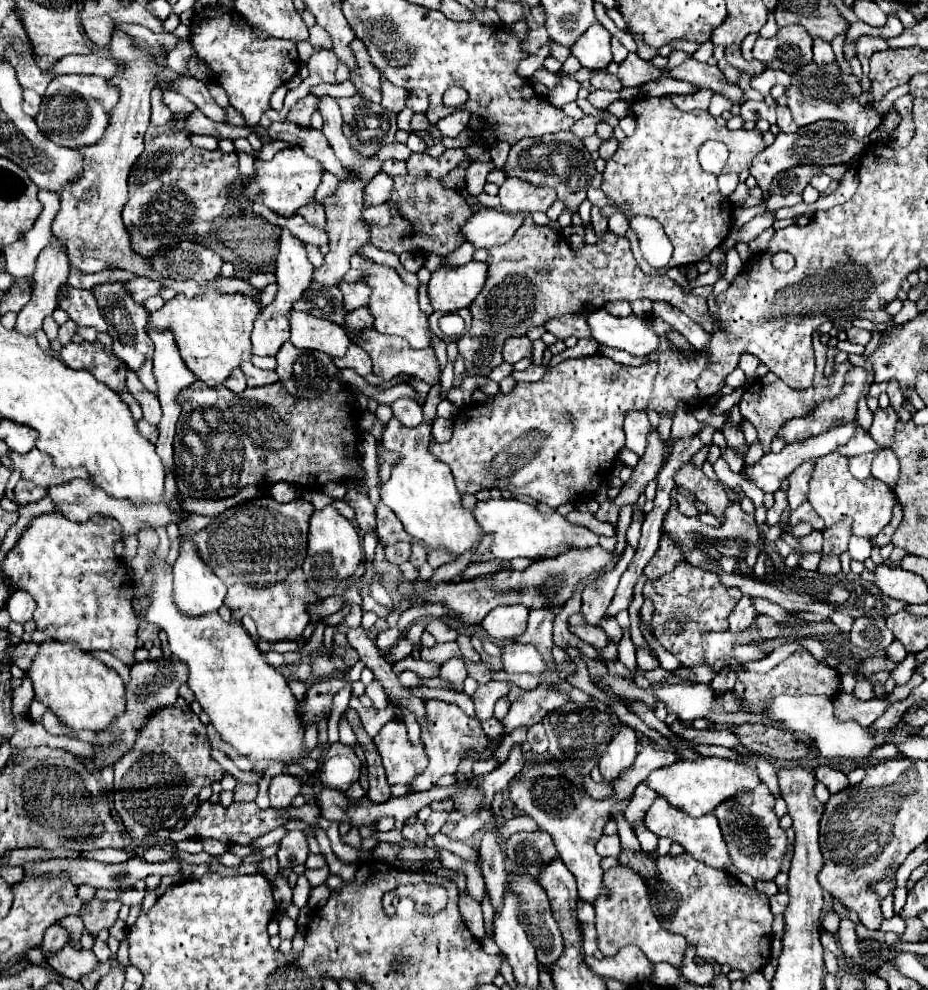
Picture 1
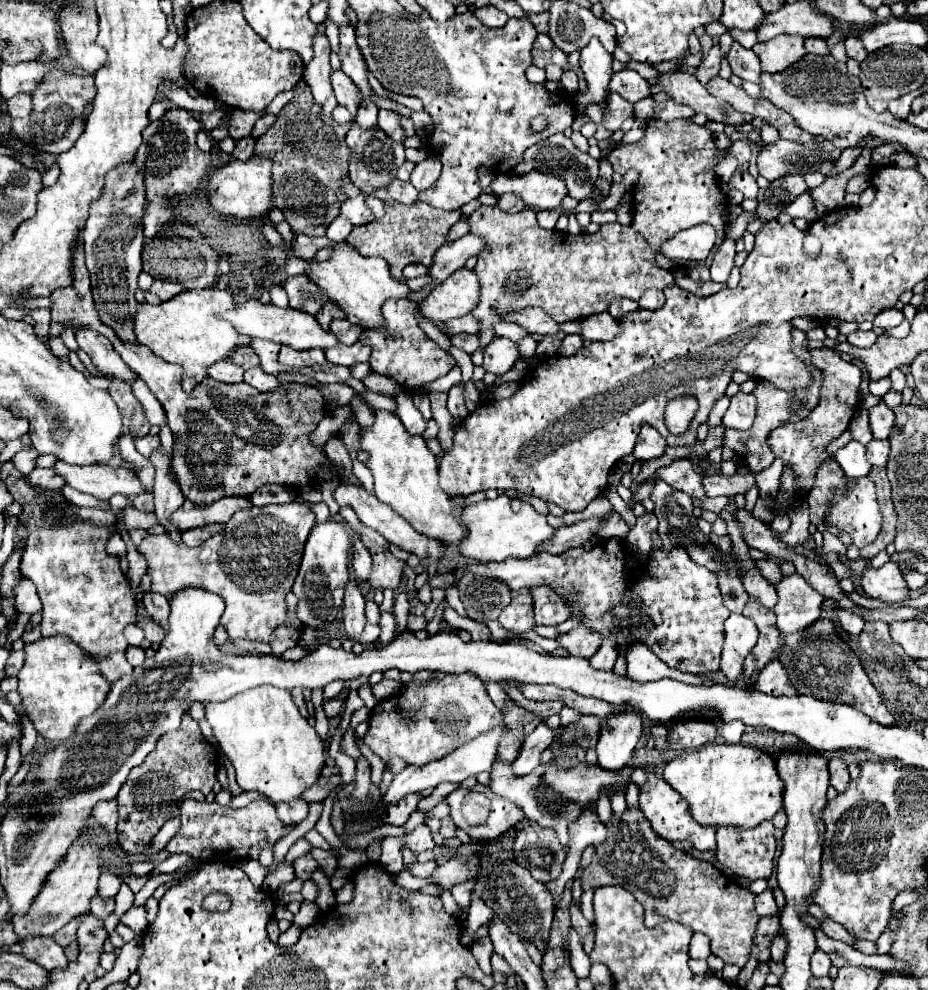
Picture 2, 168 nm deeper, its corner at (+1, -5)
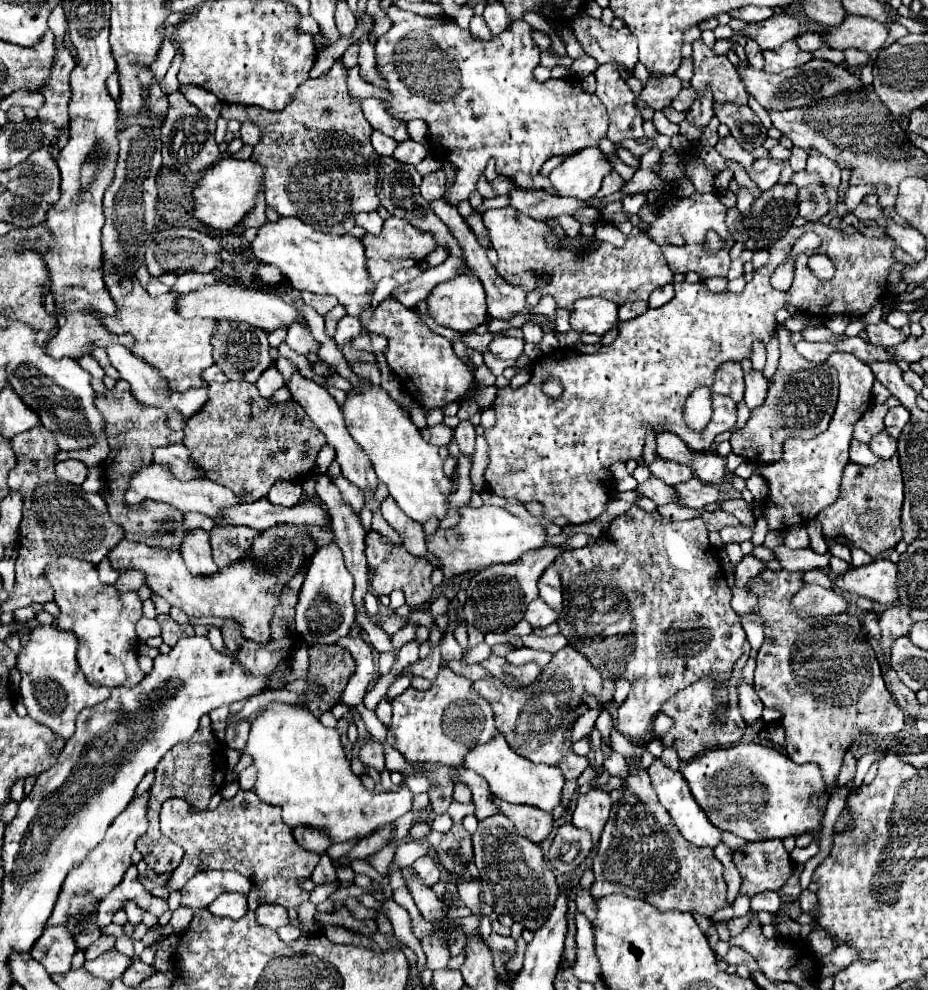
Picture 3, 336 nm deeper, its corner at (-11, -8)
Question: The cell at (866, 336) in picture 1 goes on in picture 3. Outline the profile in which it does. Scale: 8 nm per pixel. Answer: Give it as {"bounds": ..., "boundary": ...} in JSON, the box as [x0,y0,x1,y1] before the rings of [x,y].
{"bounds":[866,323,906,347],"boundary":[[[888,323],[868,325],[866,335],[868,335],[868,341],[872,345],[880,345],[880,347],[894,347],[894,345],[898,345],[898,343],[902,343],[906,339],[900,329],[894,329]]]}

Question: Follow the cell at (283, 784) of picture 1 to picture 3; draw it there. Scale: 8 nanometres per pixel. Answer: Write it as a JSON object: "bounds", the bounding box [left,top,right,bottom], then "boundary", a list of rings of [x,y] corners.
{"bounds":[294,827,332,855],"boundary":[[[300,827],[300,831],[294,831],[294,839],[304,849],[316,851],[320,855],[332,845],[332,841],[328,839],[328,833],[326,831],[312,831],[312,827]]]}

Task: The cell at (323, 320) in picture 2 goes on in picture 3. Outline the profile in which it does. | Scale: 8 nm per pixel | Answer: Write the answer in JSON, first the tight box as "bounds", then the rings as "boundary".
{"bounds":[326,305,346,337],"boundary":[[[336,305],[330,313],[326,313],[326,333],[332,337],[334,333],[336,333],[336,325],[338,325],[338,321],[342,319],[346,315],[346,311],[344,311],[344,307],[340,307],[340,305]]]}

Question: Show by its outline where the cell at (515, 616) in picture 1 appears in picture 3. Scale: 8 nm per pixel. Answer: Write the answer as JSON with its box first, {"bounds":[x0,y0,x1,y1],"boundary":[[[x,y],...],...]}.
{"bounds":[524,599,556,629],"boundary":[[[536,599],[536,601],[532,601],[532,603],[528,605],[524,619],[526,619],[532,627],[544,629],[544,627],[548,627],[552,621],[556,621],[556,613],[554,613],[554,609],[552,609],[548,603],[544,603],[542,599]]]}

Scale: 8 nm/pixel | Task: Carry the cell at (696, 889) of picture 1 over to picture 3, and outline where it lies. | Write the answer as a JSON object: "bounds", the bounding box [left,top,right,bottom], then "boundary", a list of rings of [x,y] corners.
{"bounds":[592,761,728,917],"boundary":[[[636,761],[636,767],[630,767],[630,771],[632,775],[624,781],[622,789],[610,791],[614,801],[610,819],[592,859],[592,897],[598,901],[610,893],[622,893],[644,899],[656,905],[658,911],[698,913],[704,917],[712,917],[718,909],[728,907],[722,863],[714,857],[712,849],[692,847],[692,843],[680,835],[650,787],[650,777],[640,767],[640,761]]]}

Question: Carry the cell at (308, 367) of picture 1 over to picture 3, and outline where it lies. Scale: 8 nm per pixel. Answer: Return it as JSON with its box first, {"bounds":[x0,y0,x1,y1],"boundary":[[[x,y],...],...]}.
{"bounds":[286,323,320,357],"boundary":[[[300,323],[290,325],[288,335],[286,335],[286,345],[292,351],[296,351],[298,355],[304,355],[304,357],[308,353],[318,353],[318,349],[320,349],[320,343],[312,337],[310,329],[304,327],[304,325],[300,325]]]}

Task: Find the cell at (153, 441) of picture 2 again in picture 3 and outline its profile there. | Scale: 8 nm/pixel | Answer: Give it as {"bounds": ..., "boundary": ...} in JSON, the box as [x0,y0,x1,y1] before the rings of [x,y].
{"bounds":[154,445,202,479],"boundary":[[[166,445],[154,449],[154,463],[168,463],[172,465],[172,471],[176,477],[184,479],[198,479],[202,473],[190,463],[190,451],[182,445]]]}

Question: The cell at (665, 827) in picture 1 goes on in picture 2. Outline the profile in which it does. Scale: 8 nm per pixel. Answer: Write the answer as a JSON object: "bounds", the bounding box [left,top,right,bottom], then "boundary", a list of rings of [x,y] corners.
{"bounds":[640,772,716,850],"boundary":[[[646,772],[646,784],[640,788],[640,810],[644,810],[652,828],[662,838],[666,838],[670,842],[690,840],[690,842],[694,842],[696,850],[714,850],[716,828],[704,828],[704,826],[696,824],[696,820],[690,814],[688,802],[680,794],[676,794],[674,788],[668,788],[668,782],[662,780],[662,776],[658,776],[654,772]]]}

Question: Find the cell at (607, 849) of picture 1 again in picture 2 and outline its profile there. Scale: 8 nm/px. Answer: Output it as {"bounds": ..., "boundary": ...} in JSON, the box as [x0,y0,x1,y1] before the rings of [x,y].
{"bounds":[597,790,613,824],"boundary":[[[601,790],[597,804],[597,813],[603,824],[606,824],[613,814],[610,804],[610,795],[607,790]]]}

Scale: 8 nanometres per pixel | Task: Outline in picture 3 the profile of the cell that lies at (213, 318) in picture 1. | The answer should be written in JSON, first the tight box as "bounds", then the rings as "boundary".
{"bounds":[106,281,216,391],"boundary":[[[136,281],[132,293],[124,299],[124,309],[118,309],[116,319],[106,319],[106,327],[112,333],[130,333],[136,339],[132,353],[140,359],[144,357],[146,363],[160,369],[174,391],[200,389],[206,385],[202,371],[214,365],[210,339],[216,333],[216,321],[200,317],[184,319],[182,315],[178,315],[176,295],[172,291],[152,299]]]}

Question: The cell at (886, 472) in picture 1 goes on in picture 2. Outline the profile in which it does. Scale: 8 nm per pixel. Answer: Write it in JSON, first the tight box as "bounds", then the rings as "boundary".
{"bounds":[866,440,890,468],"boundary":[[[872,440],[866,444],[866,458],[872,466],[884,468],[888,462],[888,452],[890,452],[888,440]]]}

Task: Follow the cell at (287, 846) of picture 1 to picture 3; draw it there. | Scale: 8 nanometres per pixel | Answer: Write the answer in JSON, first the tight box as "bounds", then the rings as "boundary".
{"bounds":[311,854,336,885],"boundary":[[[324,854],[320,857],[318,864],[314,868],[311,880],[316,885],[321,885],[323,883],[328,883],[328,881],[334,881],[334,879],[336,879],[336,870],[332,859]]]}

